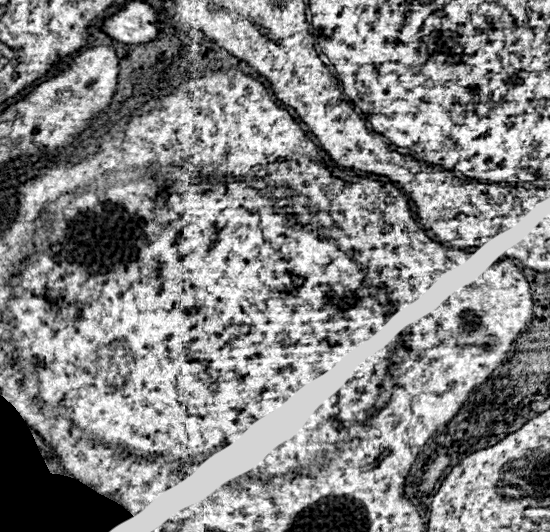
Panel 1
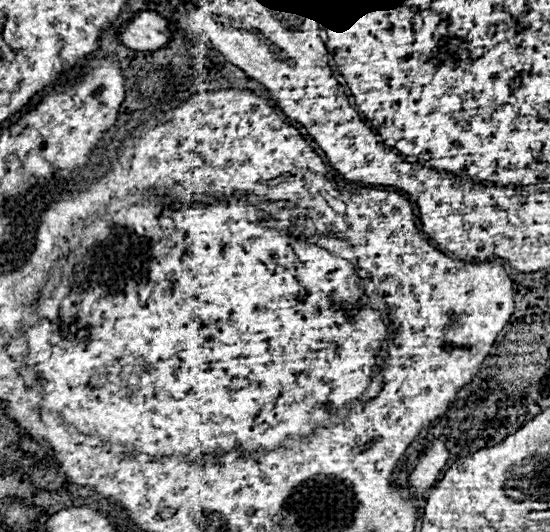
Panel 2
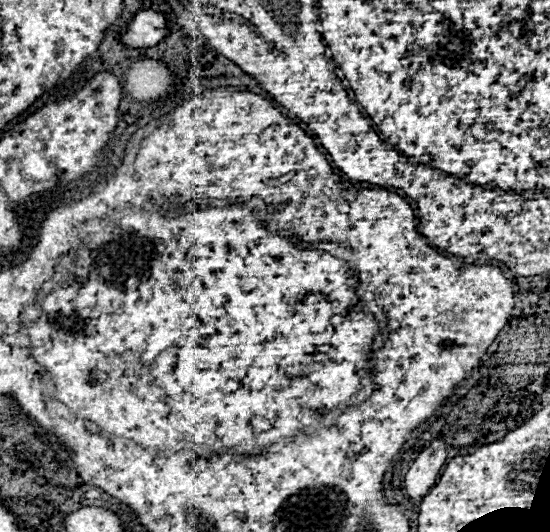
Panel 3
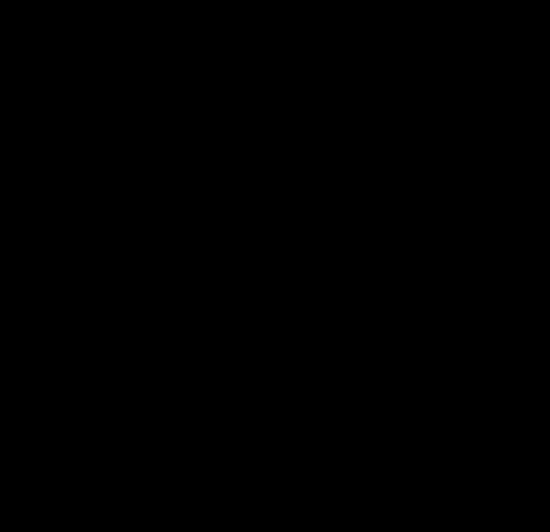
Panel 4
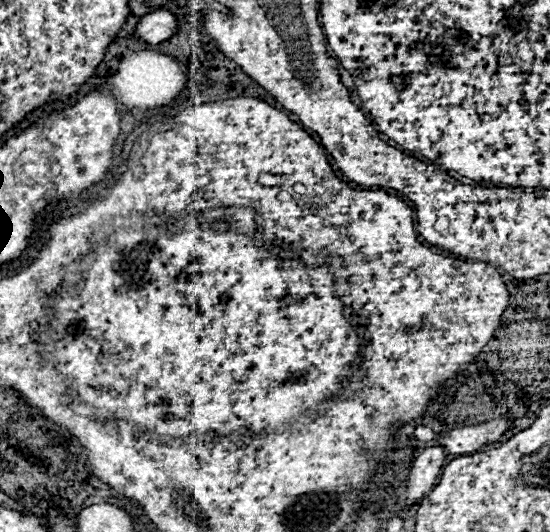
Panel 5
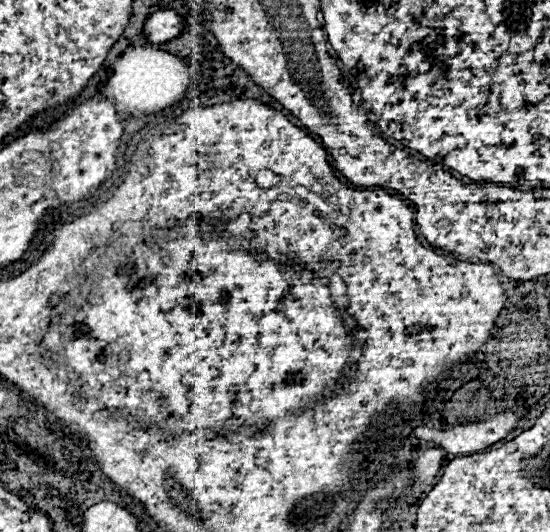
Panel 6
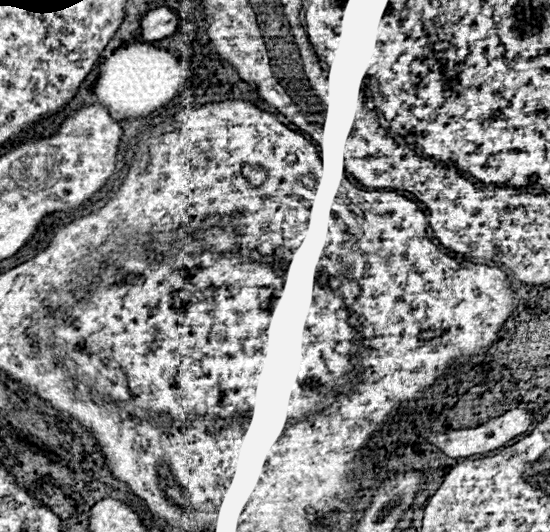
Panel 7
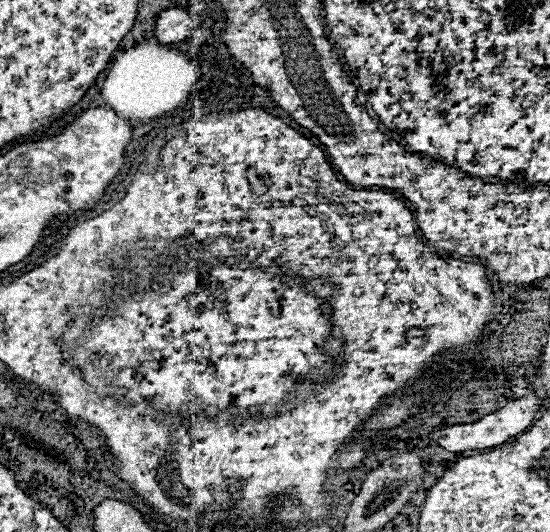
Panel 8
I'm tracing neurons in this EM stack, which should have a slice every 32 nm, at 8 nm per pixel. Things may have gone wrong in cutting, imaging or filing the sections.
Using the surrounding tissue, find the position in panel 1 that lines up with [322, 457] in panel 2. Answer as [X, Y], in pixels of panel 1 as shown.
[333, 480]

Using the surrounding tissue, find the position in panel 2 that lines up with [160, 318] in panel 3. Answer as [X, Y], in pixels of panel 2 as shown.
[162, 321]

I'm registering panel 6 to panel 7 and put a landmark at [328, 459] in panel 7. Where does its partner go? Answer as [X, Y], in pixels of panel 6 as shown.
[314, 452]

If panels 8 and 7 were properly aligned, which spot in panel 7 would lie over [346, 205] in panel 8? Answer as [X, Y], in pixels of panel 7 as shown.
[358, 205]

